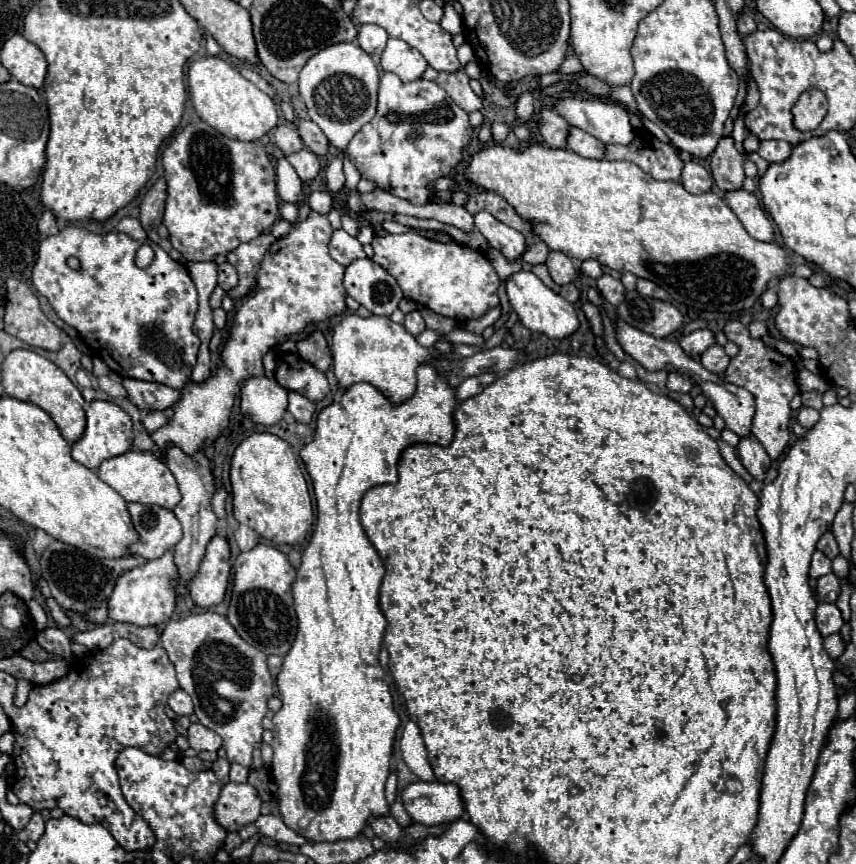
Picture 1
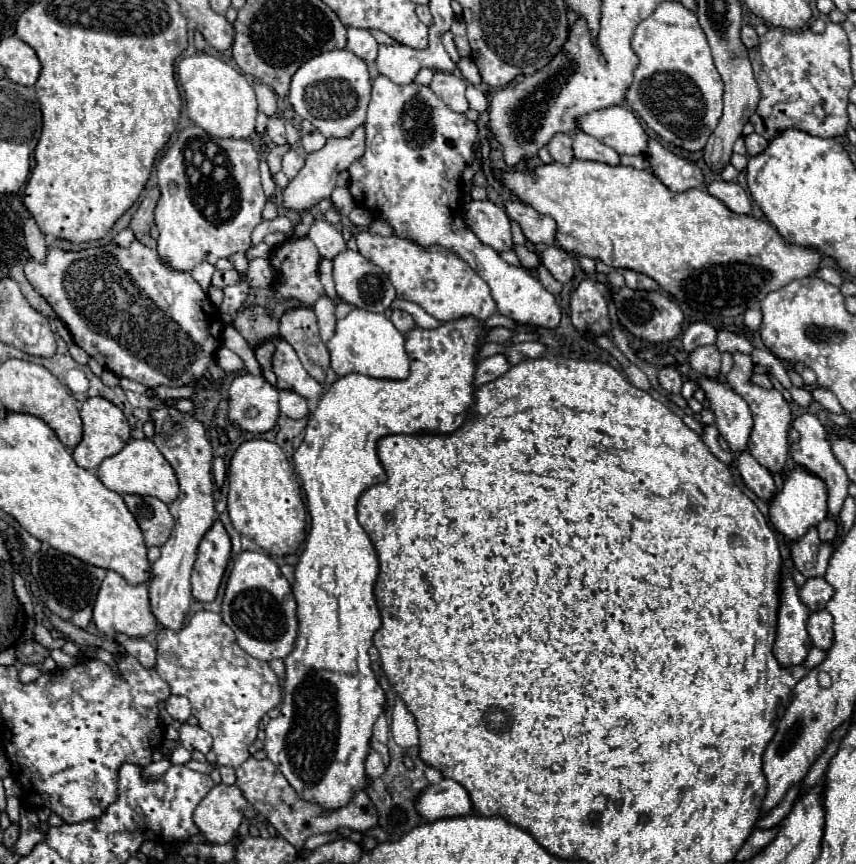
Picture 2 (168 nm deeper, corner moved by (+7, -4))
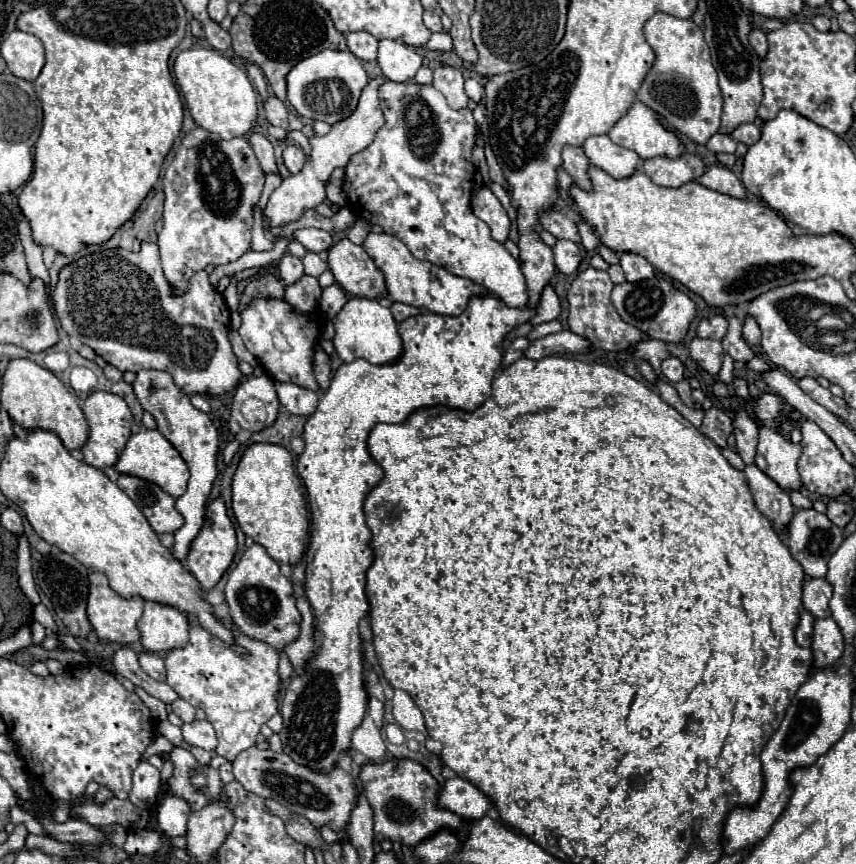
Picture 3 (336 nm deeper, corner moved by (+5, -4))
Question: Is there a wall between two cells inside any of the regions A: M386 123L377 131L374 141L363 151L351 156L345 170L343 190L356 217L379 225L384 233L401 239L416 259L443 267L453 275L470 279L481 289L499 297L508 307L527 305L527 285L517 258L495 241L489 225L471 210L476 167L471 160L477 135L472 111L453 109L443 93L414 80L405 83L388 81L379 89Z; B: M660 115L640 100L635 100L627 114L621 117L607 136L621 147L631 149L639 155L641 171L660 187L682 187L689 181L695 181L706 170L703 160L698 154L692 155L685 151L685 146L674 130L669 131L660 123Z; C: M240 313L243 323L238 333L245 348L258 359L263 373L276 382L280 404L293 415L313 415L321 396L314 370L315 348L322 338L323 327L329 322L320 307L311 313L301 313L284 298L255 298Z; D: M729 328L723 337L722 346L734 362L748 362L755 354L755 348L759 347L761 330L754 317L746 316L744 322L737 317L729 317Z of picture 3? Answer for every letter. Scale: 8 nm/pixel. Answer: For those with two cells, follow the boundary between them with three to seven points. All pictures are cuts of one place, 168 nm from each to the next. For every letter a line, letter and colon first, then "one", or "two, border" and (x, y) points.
A: one
B: two, border (686, 152), (677, 158), (653, 156), (641, 161)
C: two, border (276, 382), (290, 381), (319, 392)
D: two, border (743, 322), (742, 336), (754, 349)

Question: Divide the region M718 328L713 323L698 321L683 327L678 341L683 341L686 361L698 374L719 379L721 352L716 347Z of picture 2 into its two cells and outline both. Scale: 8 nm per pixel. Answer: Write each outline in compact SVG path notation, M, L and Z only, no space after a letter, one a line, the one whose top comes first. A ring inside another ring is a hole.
M698 321L683 327L678 341L683 341L685 355L691 354L697 347L716 344L718 328L713 323Z
M716 344L705 345L697 347L691 354L686 355L686 361L698 374L710 379L719 379L721 354Z

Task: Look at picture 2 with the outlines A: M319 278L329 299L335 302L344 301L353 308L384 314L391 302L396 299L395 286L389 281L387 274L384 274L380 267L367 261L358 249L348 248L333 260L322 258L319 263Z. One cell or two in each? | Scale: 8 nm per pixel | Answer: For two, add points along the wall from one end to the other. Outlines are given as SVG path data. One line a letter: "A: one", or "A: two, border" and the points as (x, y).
A: two, border (332, 260), (331, 278), (338, 299)

